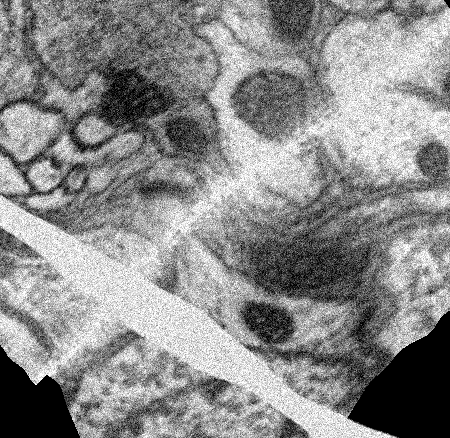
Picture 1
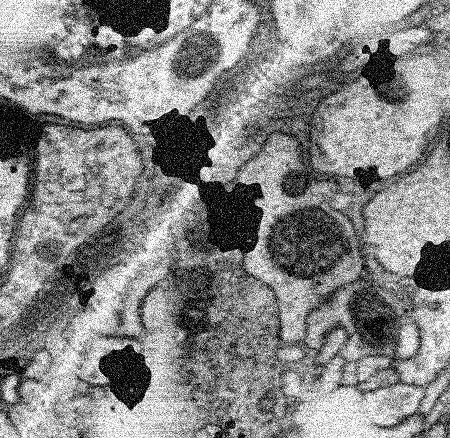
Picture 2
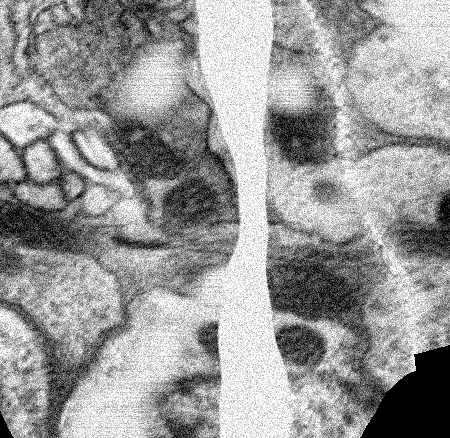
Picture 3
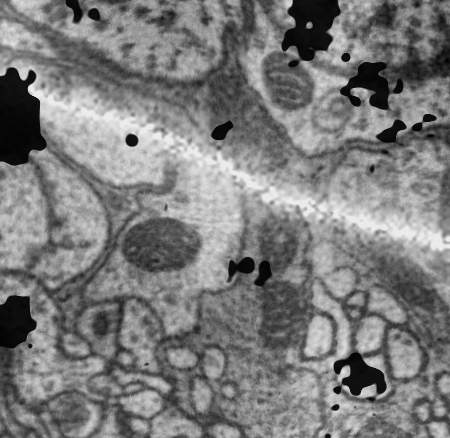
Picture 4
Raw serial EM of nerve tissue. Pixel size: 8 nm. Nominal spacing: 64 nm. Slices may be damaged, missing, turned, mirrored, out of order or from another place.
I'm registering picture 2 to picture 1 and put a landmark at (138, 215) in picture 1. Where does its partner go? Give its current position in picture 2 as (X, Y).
(144, 189)

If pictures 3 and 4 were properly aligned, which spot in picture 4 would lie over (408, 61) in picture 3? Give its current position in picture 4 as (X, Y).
(47, 243)

